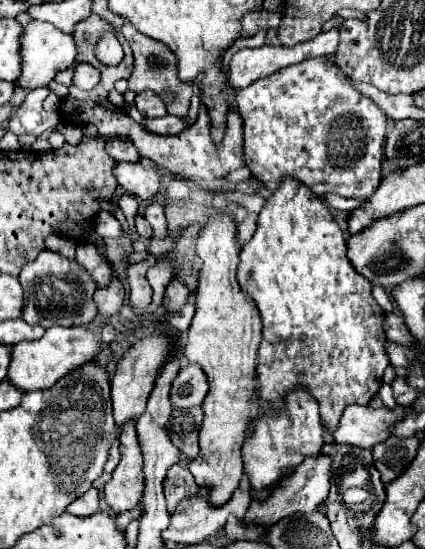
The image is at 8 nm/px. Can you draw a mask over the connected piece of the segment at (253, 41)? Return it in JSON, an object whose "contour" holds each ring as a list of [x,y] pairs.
{"contour":[[[263,29],[262,31],[259,31],[252,38],[236,41],[233,44],[233,46],[231,46],[223,55],[223,58],[221,61],[223,71],[225,71],[225,72],[228,71],[230,59],[239,49],[246,48],[246,47],[247,48],[256,48],[256,47],[260,47],[260,46],[264,45],[267,32],[268,32],[267,29]]]}

